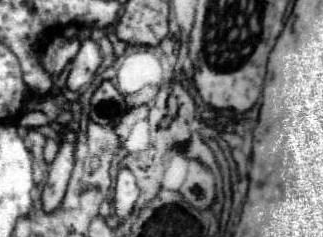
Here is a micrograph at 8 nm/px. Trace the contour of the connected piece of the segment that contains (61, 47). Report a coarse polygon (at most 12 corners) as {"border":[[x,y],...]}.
{"border":[[55,37],[41,53],[41,65],[57,75],[77,55],[79,37]]}

